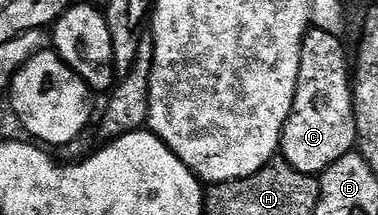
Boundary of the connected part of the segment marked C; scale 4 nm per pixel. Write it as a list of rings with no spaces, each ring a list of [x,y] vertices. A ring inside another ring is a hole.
[[[312,27],[303,37],[301,46],[301,68],[297,78],[297,88],[293,104],[283,124],[281,156],[288,164],[305,174],[318,177],[327,171],[333,162],[347,155],[356,147],[355,134],[355,93],[353,91],[353,72],[349,67],[349,52],[343,49],[344,41],[331,33]]]

